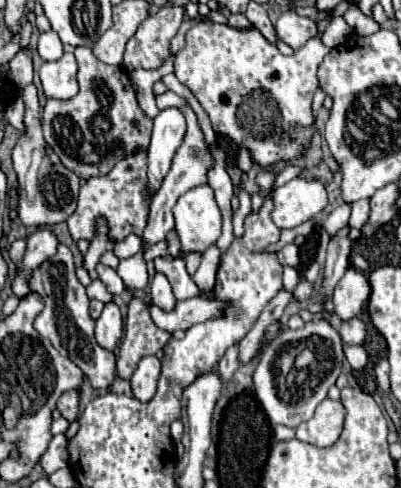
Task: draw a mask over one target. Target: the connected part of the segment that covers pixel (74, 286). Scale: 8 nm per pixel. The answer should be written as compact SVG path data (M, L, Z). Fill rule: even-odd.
M59 244L56 255L38 267L38 271L30 279L30 289L42 295L46 303L46 307L34 321L34 329L42 337L50 339L52 345L64 357L72 359L90 379L94 389L110 387L116 377L116 359L114 359L114 353L100 347L94 337L94 319L90 317L90 299L86 295L84 285L76 279L72 253L66 245Z

